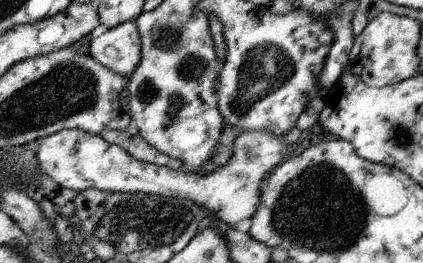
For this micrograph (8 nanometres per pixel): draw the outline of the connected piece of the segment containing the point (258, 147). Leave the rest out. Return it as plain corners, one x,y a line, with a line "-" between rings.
66,129
44,138
37,157
44,173
54,176
54,180
66,188
80,193
95,188
124,194
146,193
190,199
206,210
212,209
214,217
231,227
244,218
251,218
259,210
264,176
278,167
288,154
288,146
284,146
282,138
272,138
272,133
268,131
242,131
233,141
232,158
207,175
138,160
102,135
76,129

